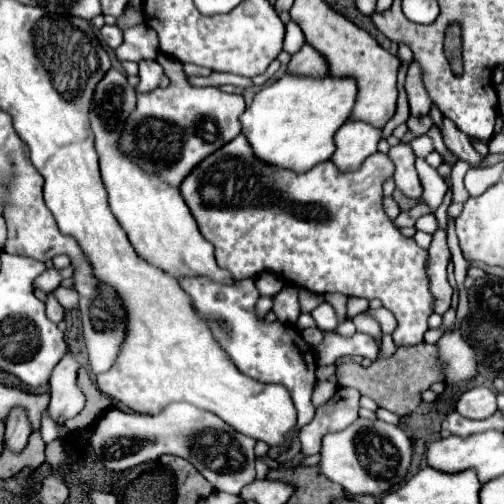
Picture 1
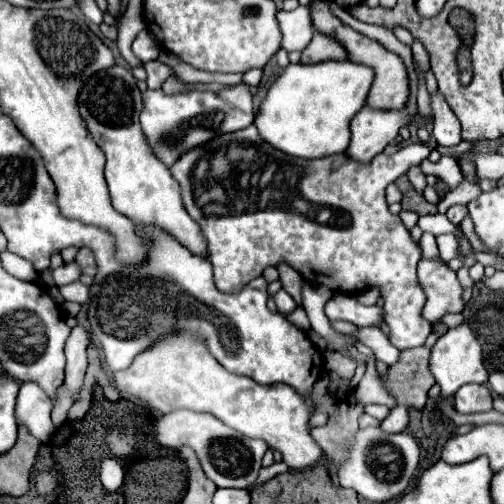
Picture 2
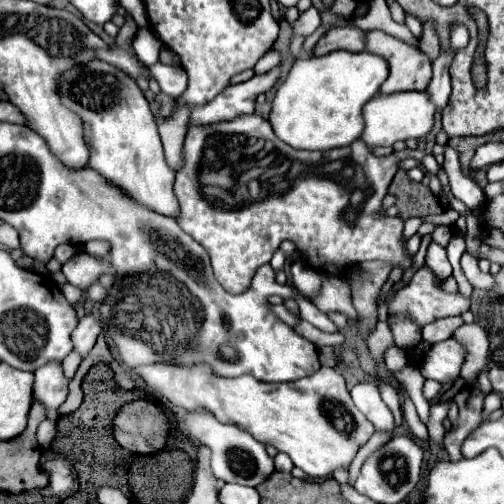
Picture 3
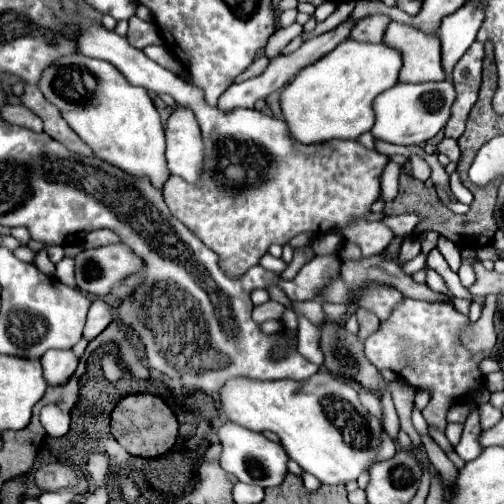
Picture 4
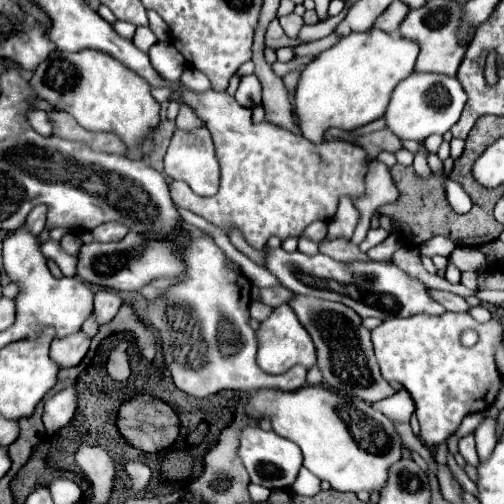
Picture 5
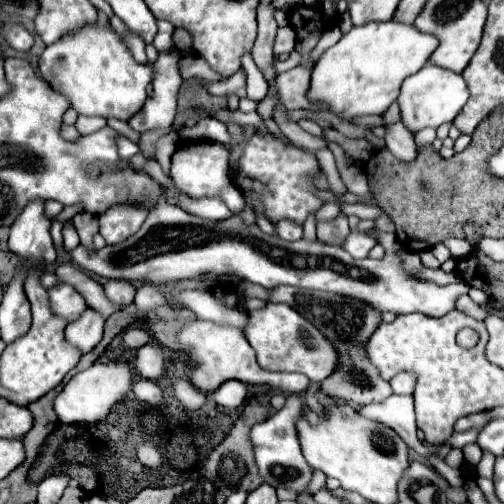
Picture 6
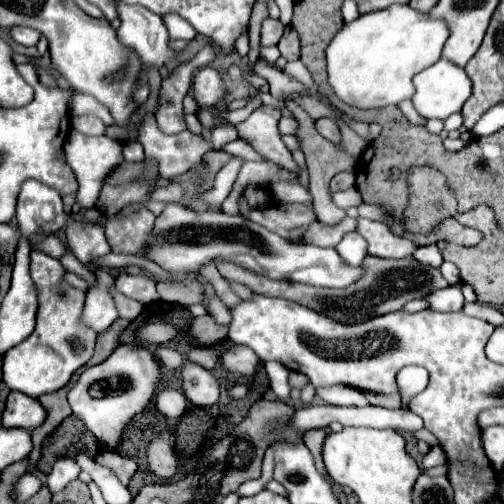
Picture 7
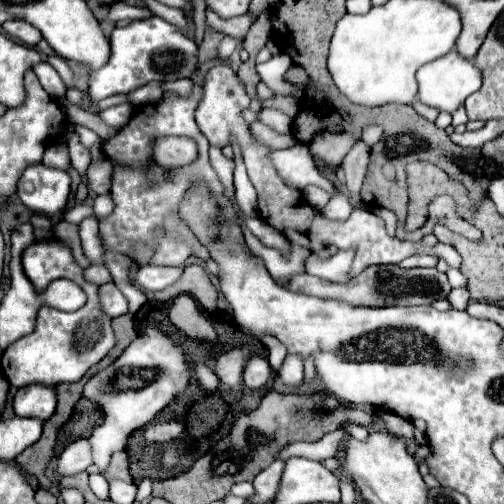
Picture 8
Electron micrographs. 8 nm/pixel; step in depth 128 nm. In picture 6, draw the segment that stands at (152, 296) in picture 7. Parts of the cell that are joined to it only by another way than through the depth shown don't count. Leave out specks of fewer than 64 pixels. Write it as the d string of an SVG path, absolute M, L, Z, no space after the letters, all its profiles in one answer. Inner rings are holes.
M108 280L108 282L104 284L104 292L106 292L106 298L108 298L112 304L128 306L128 304L132 304L132 300L134 300L136 288L134 288L134 284L124 284L124 282L120 282L120 280Z

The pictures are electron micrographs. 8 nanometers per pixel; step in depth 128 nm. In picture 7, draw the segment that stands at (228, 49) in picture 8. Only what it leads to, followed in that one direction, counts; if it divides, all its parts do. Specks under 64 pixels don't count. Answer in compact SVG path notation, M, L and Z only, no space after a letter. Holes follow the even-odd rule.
M206 46L190 62L180 64L166 80L162 80L162 104L156 112L156 122L164 134L180 134L186 130L182 100L190 90L192 72L196 66L206 66L216 54L218 50L214 46Z

